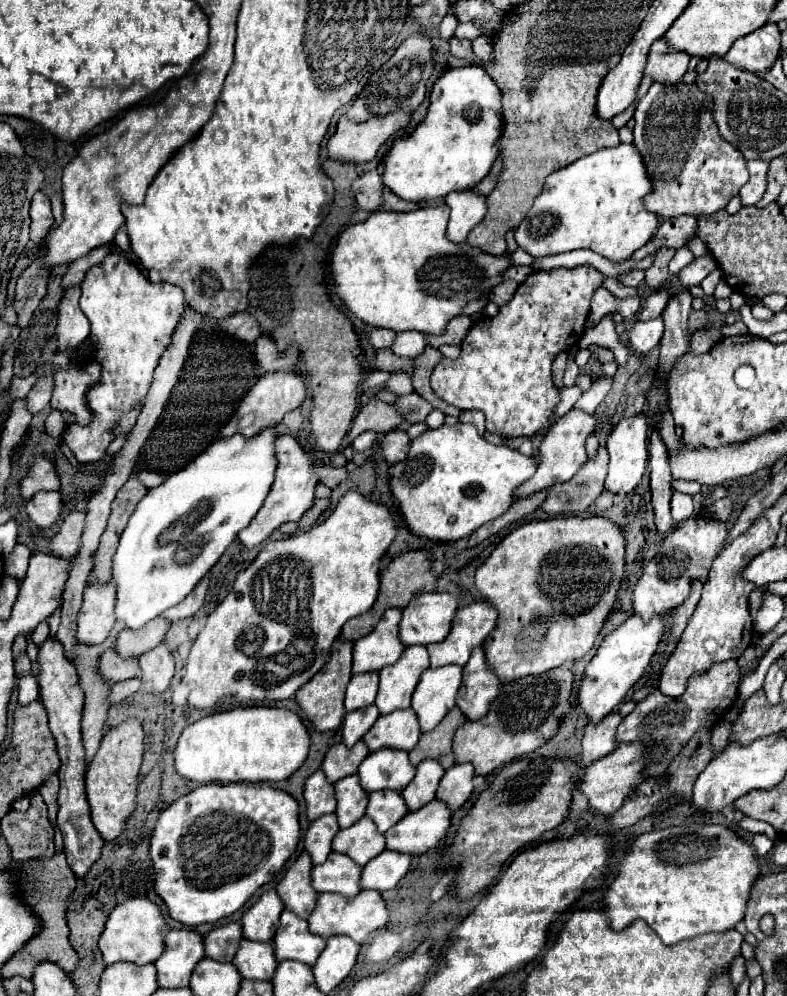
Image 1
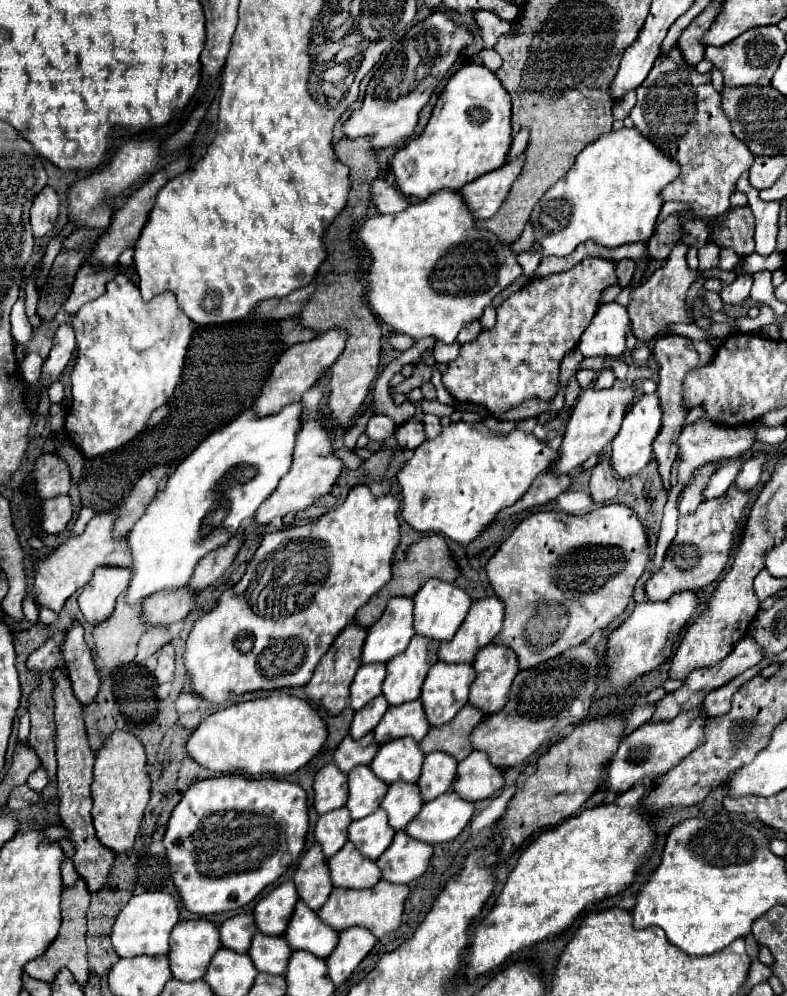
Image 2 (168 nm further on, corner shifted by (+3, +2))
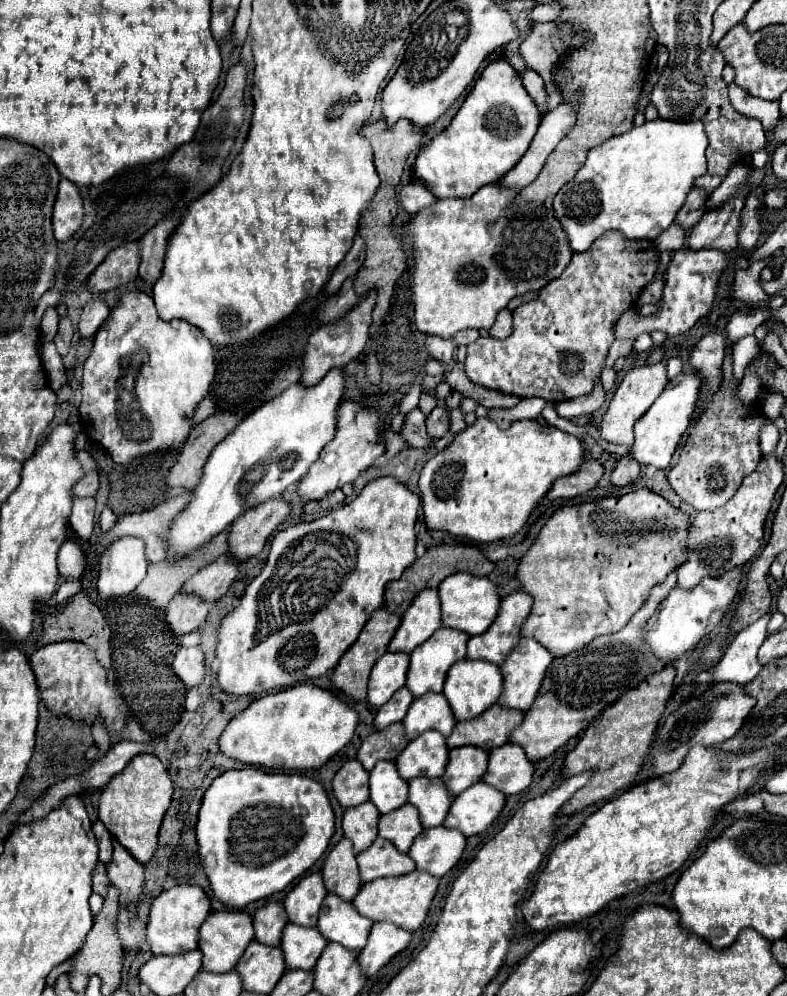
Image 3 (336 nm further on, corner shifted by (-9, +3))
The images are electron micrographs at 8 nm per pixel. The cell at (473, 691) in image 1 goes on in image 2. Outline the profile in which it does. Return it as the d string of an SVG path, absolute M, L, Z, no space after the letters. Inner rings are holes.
M489 644L481 648L473 660L477 672L469 688L469 704L483 714L501 710L507 702L509 686L517 676L517 656L507 646Z

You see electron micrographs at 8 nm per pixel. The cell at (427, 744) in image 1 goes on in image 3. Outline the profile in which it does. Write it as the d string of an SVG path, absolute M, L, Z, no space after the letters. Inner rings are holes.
M493 705L481 717L459 721L453 733L447 737L449 749L461 745L477 745L491 751L509 741L513 729L517 729L525 719L525 711L509 709L503 705Z

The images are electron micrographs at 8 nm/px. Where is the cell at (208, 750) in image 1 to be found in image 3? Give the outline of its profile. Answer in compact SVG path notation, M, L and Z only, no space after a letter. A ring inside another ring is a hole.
M301 683L285 691L255 699L243 713L239 713L229 721L227 729L219 739L219 747L223 755L263 769L285 769L285 771L319 769L351 741L357 723L359 723L359 713L353 707L349 707L345 701L341 701L335 693L331 693L329 689L321 689L313 683Z

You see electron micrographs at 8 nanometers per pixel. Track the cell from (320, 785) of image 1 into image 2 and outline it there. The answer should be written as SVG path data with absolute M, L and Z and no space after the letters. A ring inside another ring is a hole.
M327 764L315 774L313 792L313 806L319 816L337 810L345 804L347 798L347 776L341 774L341 770L337 770L335 764Z

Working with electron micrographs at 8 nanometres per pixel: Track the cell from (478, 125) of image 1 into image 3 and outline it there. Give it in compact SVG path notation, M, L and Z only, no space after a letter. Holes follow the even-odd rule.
M505 59L489 63L453 117L453 123L425 145L415 161L415 179L437 199L467 199L483 185L497 183L529 149L541 113L525 91L521 75Z

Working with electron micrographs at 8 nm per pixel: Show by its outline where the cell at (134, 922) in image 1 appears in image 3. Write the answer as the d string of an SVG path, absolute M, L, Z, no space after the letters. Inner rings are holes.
M177 885L163 891L151 905L147 923L147 943L153 955L177 955L197 949L201 923L211 913L211 899L199 885Z

